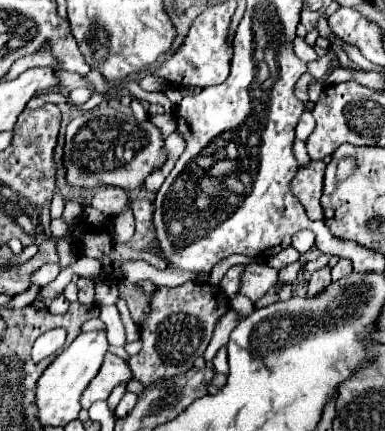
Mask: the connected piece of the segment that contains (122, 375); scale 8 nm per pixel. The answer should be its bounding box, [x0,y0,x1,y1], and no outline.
[81,354,133,408]

